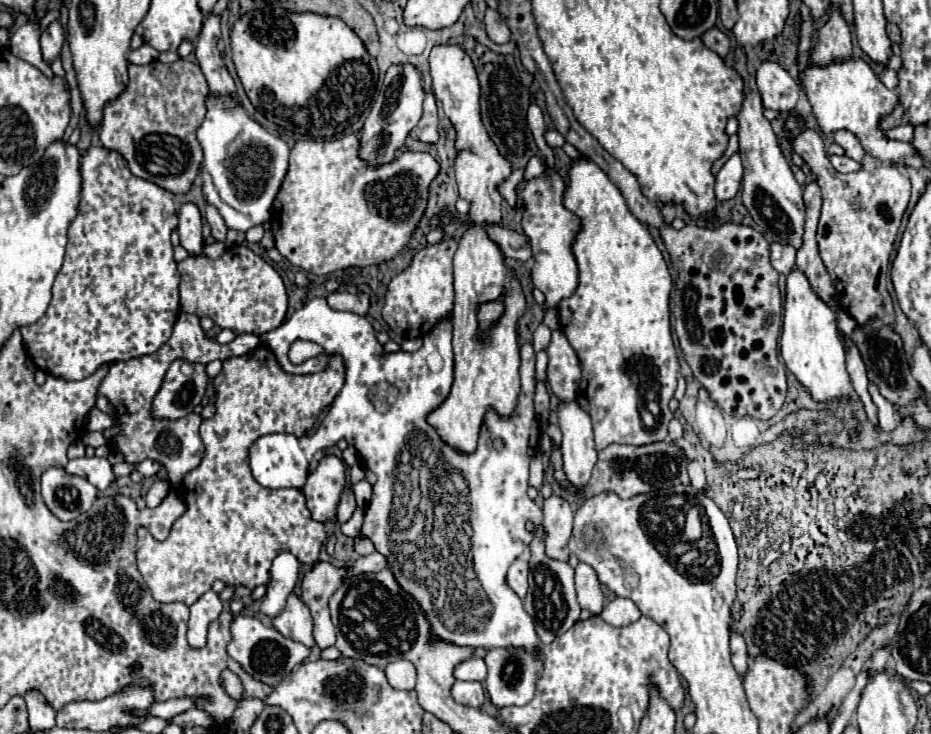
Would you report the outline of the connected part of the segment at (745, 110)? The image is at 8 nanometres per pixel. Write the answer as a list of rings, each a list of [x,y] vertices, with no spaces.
[[[749,91],[743,99],[741,111],[737,113],[739,121],[739,155],[743,159],[743,203],[753,217],[753,221],[763,231],[769,243],[789,243],[795,249],[801,245],[803,221],[805,221],[805,205],[801,185],[795,181],[789,161],[777,145],[777,137],[771,129],[771,123],[763,115],[763,103],[759,91]]]

